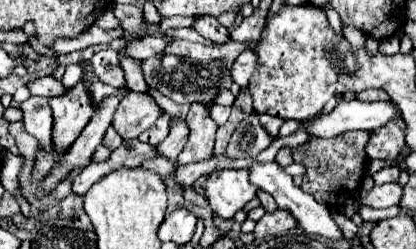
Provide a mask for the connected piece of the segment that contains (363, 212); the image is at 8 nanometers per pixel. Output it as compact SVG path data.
M361 204L358 210L363 221L378 222L384 219L392 218L400 215L400 207L398 205L384 209L372 209L366 205Z

